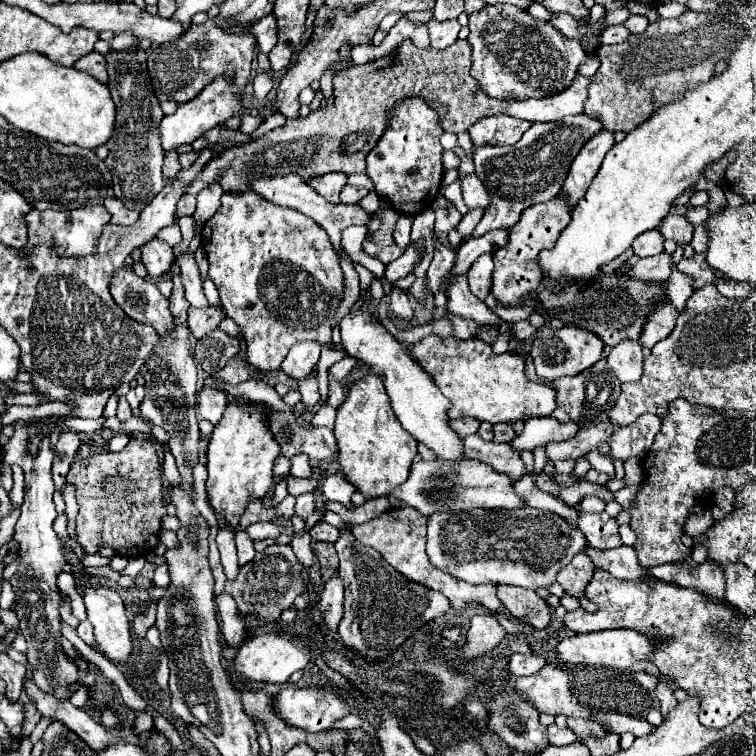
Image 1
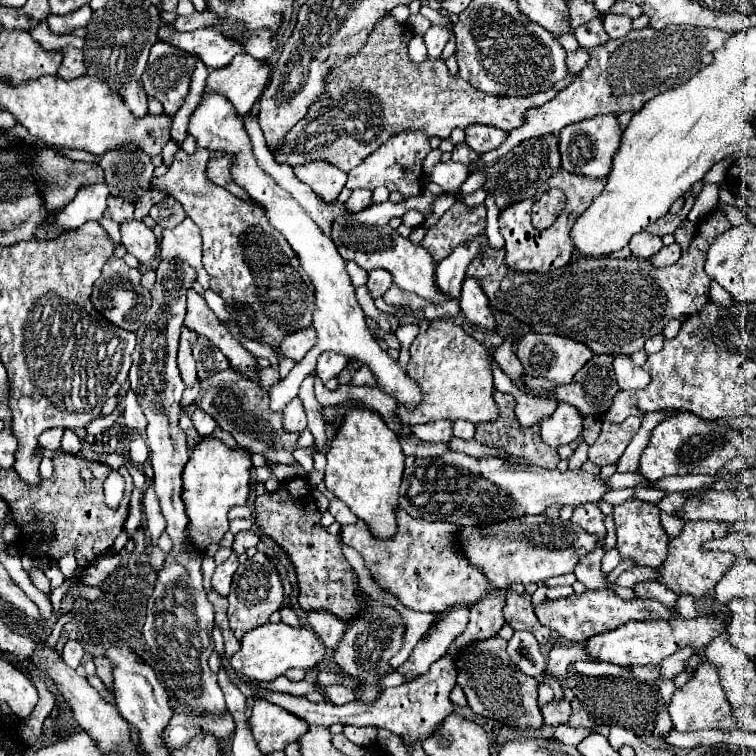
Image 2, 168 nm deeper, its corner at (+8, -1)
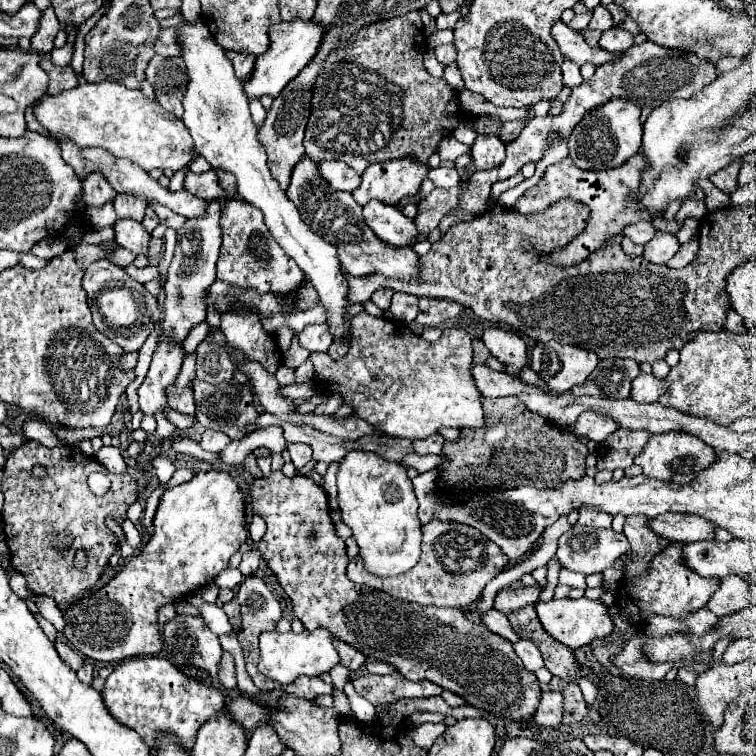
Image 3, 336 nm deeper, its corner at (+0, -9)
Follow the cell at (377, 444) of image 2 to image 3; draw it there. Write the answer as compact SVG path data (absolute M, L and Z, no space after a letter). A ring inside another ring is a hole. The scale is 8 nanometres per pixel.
M350 451L338 469L338 507L352 529L364 567L380 577L400 575L412 569L420 557L418 501L402 463L384 459L374 451Z

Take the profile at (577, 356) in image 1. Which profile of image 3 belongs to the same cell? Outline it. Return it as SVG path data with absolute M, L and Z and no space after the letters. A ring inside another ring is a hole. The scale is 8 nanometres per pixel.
M554 341L538 343L530 359L534 373L554 391L570 391L574 385L582 385L596 365L598 357L592 351Z

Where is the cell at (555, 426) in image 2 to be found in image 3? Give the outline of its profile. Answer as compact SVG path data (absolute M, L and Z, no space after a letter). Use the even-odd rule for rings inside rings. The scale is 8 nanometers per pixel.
M582 413L576 423L574 423L574 435L576 437L586 437L590 441L604 441L612 431L616 431L618 425L602 415L594 415L594 413Z

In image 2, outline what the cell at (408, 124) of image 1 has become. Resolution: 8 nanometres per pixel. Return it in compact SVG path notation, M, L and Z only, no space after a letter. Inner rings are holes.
M402 131L400 135L394 135L390 141L386 141L378 151L368 155L356 169L352 169L348 173L346 187L350 191L356 187L372 191L384 185L388 191L402 193L404 199L414 197L422 191L422 161L430 151L428 137L422 131Z

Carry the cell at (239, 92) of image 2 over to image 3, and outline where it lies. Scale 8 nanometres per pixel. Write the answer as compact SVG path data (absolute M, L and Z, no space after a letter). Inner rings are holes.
M282 21L282 23L272 25L268 53L256 57L252 75L242 83L248 99L262 99L264 95L276 97L284 89L284 85L290 79L294 79L300 73L300 69L304 69L308 59L316 55L322 33L324 29L312 21L288 21L288 23Z

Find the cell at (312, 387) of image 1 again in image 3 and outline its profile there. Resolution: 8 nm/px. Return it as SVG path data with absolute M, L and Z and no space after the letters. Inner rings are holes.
M288 443L288 453L292 457L292 463L300 469L312 459L312 447L306 443Z

